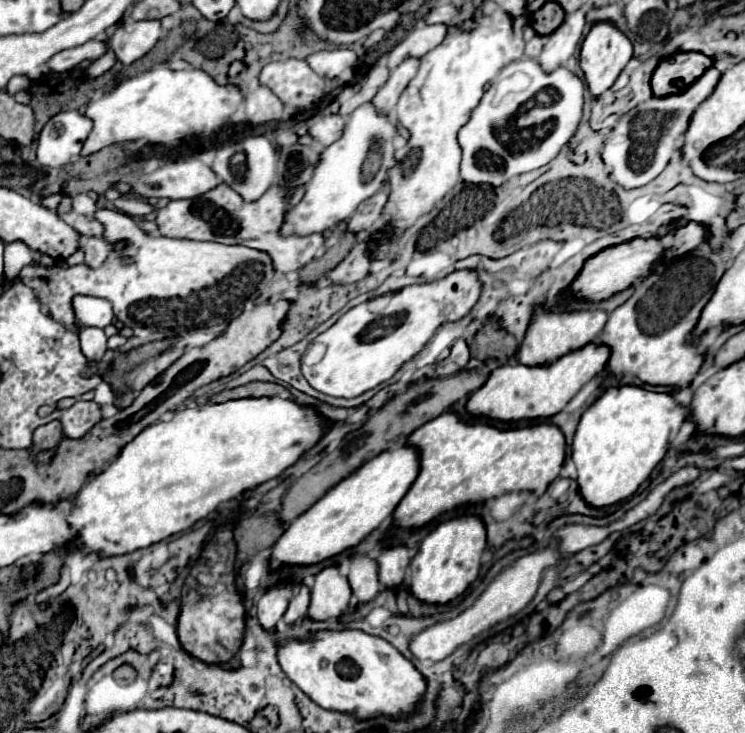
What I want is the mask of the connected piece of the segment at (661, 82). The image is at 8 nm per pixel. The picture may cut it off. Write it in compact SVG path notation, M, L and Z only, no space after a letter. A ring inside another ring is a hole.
M679 52L667 56L653 72L651 78L653 96L661 98L685 92L711 64L713 60L701 52Z

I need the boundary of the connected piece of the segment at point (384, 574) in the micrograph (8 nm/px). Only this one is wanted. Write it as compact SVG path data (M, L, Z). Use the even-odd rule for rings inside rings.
M393 546L391 550L383 550L377 558L379 566L379 580L383 588L395 590L405 582L407 568L409 568L409 552L405 546Z

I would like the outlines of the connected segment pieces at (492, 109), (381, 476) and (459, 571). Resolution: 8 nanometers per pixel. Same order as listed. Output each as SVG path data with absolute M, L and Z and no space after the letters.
M527 58L503 68L471 112L469 122L459 130L457 140L463 150L463 180L501 186L513 176L551 162L581 122L583 92L583 82L567 68L545 74L535 60Z
M399 446L391 452L375 456L351 476L341 480L335 488L331 488L331 492L319 498L307 512L287 526L283 536L271 548L269 570L277 570L285 564L313 566L357 546L371 530L393 514L395 506L411 488L417 474L419 456L415 448Z
M477 516L453 518L439 524L419 544L417 556L411 562L411 588L409 592L425 604L447 604L461 596L467 586L479 576L481 554L487 546L485 526Z

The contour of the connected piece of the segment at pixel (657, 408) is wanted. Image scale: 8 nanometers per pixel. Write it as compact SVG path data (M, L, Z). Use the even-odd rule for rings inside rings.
M639 386L607 388L581 416L571 444L579 494L585 504L601 510L631 498L665 456L685 416L687 410L671 394L645 392Z

